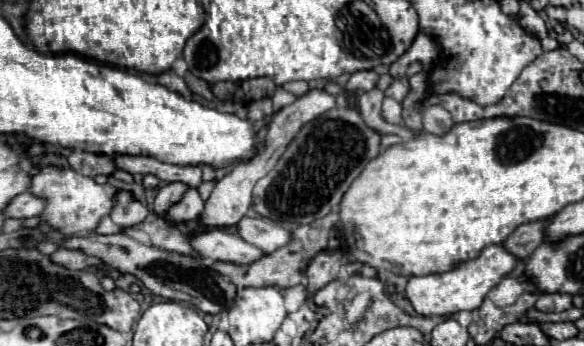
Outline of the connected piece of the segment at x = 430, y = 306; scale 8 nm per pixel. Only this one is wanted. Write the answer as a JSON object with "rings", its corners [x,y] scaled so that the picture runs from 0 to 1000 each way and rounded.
{"rings":[[[856,705],[832,711],[815,751],[788,757],[777,780],[760,792],[705,798],[695,821],[695,861],[719,913],[771,913],[788,896],[815,896],[832,850],[884,769],[884,746],[870,734]]]}

